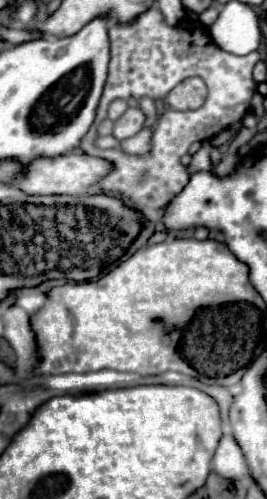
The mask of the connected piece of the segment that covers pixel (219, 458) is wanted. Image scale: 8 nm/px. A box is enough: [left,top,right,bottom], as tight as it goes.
[212,435,250,481]

